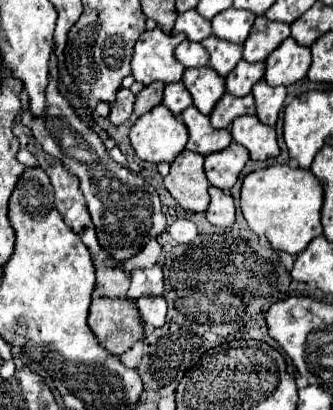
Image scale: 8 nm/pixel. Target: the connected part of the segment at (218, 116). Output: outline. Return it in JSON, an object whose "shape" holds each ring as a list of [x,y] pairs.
{"shape":[[[224,93],[222,99],[216,103],[216,107],[210,113],[210,121],[214,129],[224,129],[230,127],[232,121],[240,115],[254,115],[256,107],[254,107],[254,97],[246,95],[246,97],[234,97],[230,93]]]}

